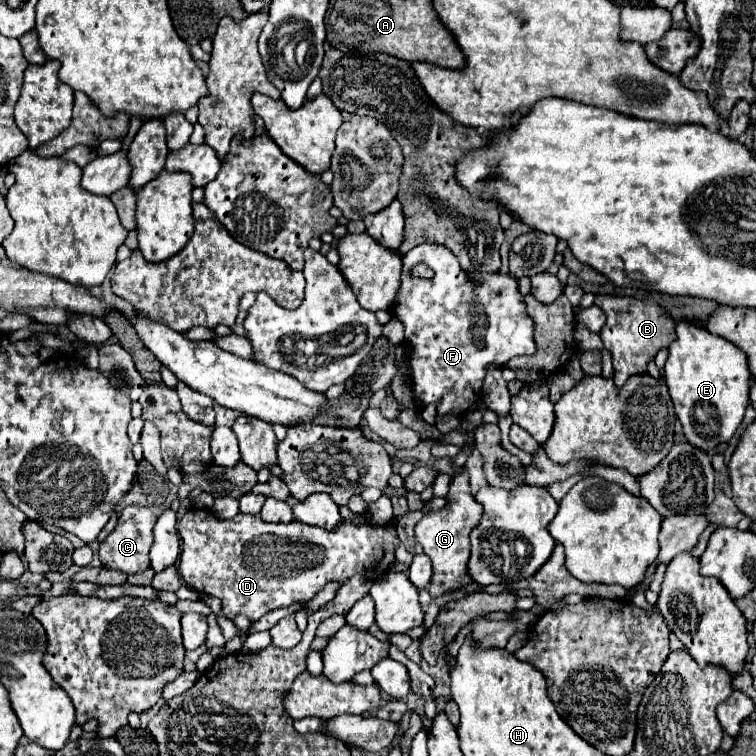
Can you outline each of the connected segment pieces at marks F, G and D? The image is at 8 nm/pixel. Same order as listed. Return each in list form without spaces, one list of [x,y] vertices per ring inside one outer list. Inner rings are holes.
[[[438,243],[418,245],[402,255],[400,289],[392,313],[404,325],[404,341],[412,349],[412,401],[420,411],[436,403],[438,415],[464,417],[478,403],[490,365],[504,367],[512,357],[536,351],[532,319],[526,313],[516,279],[502,273],[488,273],[488,277],[476,283],[464,275],[456,255]],[[420,261],[434,271],[432,279],[410,277],[410,267]]]
[[[458,473],[448,491],[448,507],[442,511],[432,511],[422,517],[422,521],[416,525],[416,541],[424,547],[424,553],[430,557],[434,575],[432,583],[428,587],[432,597],[442,597],[446,591],[456,591],[464,585],[470,585],[470,573],[468,573],[468,557],[470,557],[470,531],[478,525],[482,505],[472,497],[468,473]]]
[[[192,507],[192,509],[188,509],[186,513],[184,513],[184,517],[180,519],[180,523],[178,523],[178,533],[180,533],[180,537],[182,537],[182,555],[180,555],[180,563],[178,563],[178,571],[180,571],[180,575],[184,577],[184,581],[186,581],[186,585],[190,585],[192,589],[196,589],[198,593],[202,593],[202,595],[212,595],[212,597],[218,597],[220,601],[222,601],[222,613],[228,617],[228,615],[236,615],[236,613],[244,613],[250,621],[258,621],[260,617],[264,617],[266,613],[270,613],[270,611],[274,611],[274,609],[280,609],[280,607],[288,607],[288,605],[292,605],[292,603],[296,603],[296,601],[308,601],[308,599],[312,599],[328,581],[340,581],[340,583],[344,583],[344,581],[348,581],[352,575],[362,575],[362,577],[366,577],[366,579],[370,579],[370,581],[376,581],[378,577],[382,577],[386,571],[388,571],[388,567],[392,565],[392,561],[394,561],[394,547],[396,547],[396,541],[398,541],[398,535],[396,535],[396,527],[394,525],[384,525],[384,527],[374,527],[374,525],[370,525],[368,521],[366,521],[366,515],[358,515],[358,519],[356,521],[344,521],[338,529],[334,529],[334,533],[328,533],[328,531],[324,531],[324,529],[320,529],[320,527],[314,527],[314,525],[304,525],[304,523],[300,523],[300,521],[292,521],[292,523],[288,523],[288,525],[284,525],[284,523],[266,523],[260,515],[242,515],[242,513],[238,513],[236,517],[232,517],[232,519],[218,519],[210,509],[196,509],[196,507]]]

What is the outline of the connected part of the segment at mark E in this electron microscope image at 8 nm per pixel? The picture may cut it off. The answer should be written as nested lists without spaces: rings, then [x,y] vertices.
[[[680,321],[676,325],[676,341],[668,347],[668,351],[670,355],[664,367],[664,381],[686,441],[704,453],[716,449],[720,443],[728,443],[740,427],[748,407],[752,375],[746,355],[736,345],[688,321]]]

